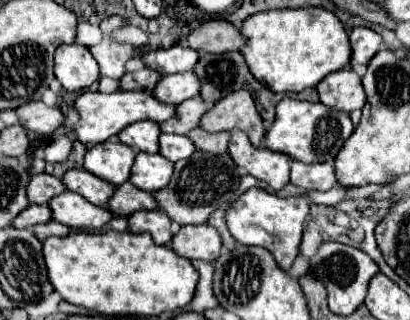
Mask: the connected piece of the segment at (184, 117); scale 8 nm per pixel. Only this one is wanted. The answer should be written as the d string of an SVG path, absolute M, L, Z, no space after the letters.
M189 98L175 106L175 116L171 122L163 122L161 132L173 132L173 134L187 134L195 126L199 126L201 116L207 112L207 104L201 98Z

